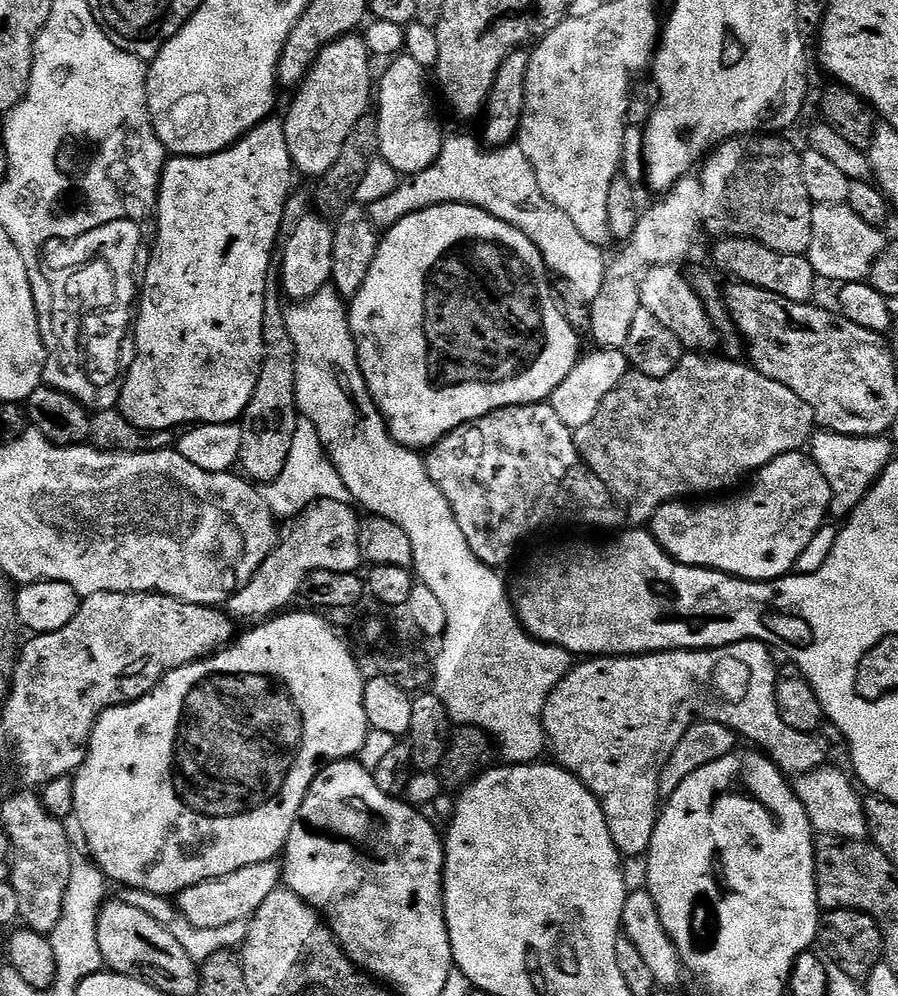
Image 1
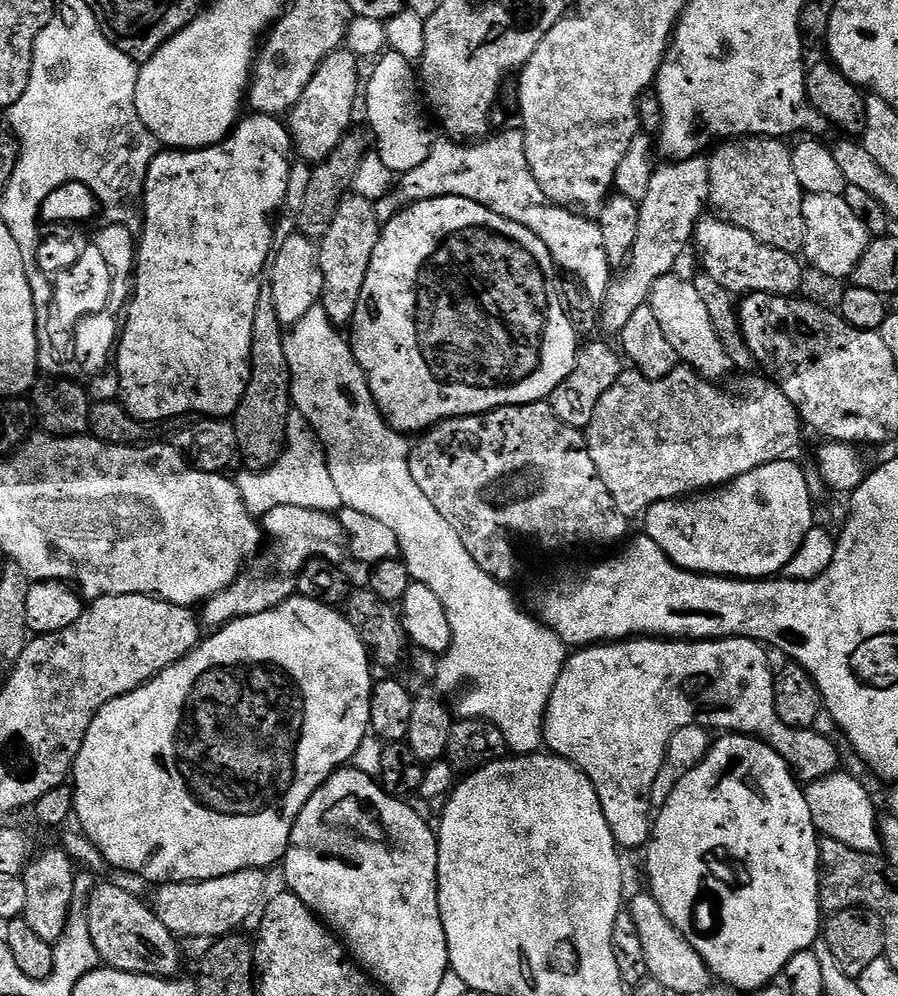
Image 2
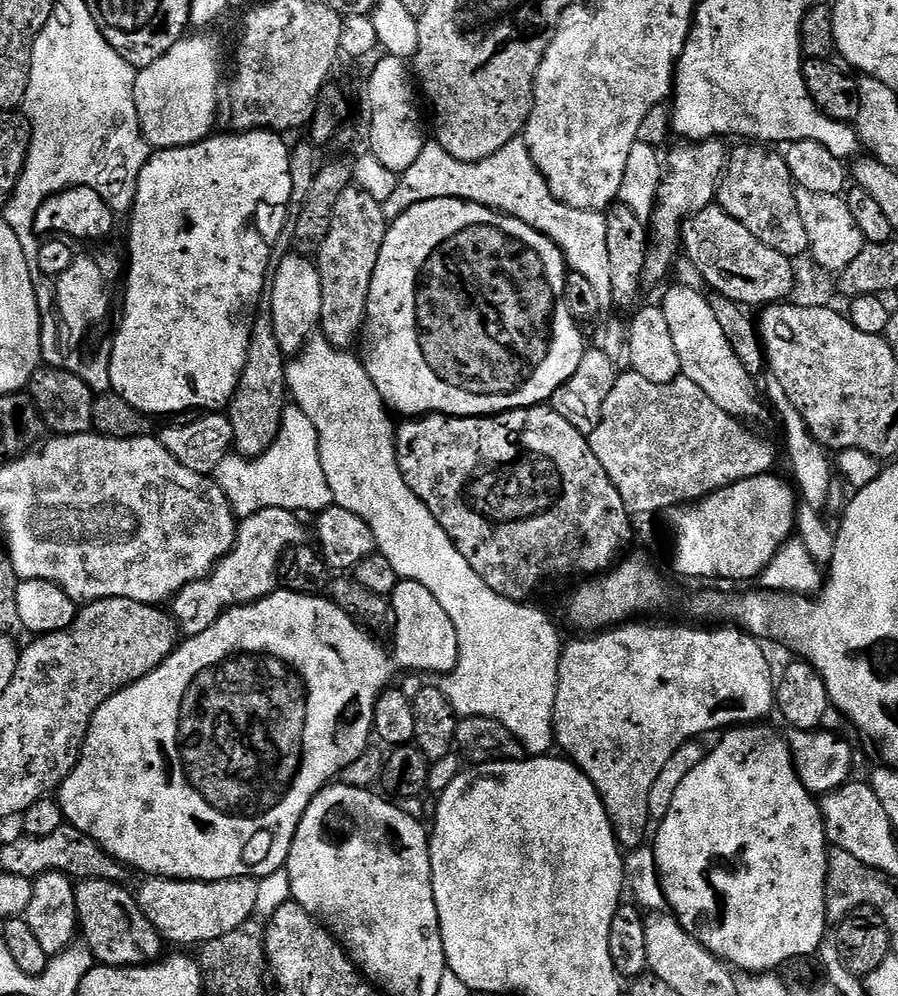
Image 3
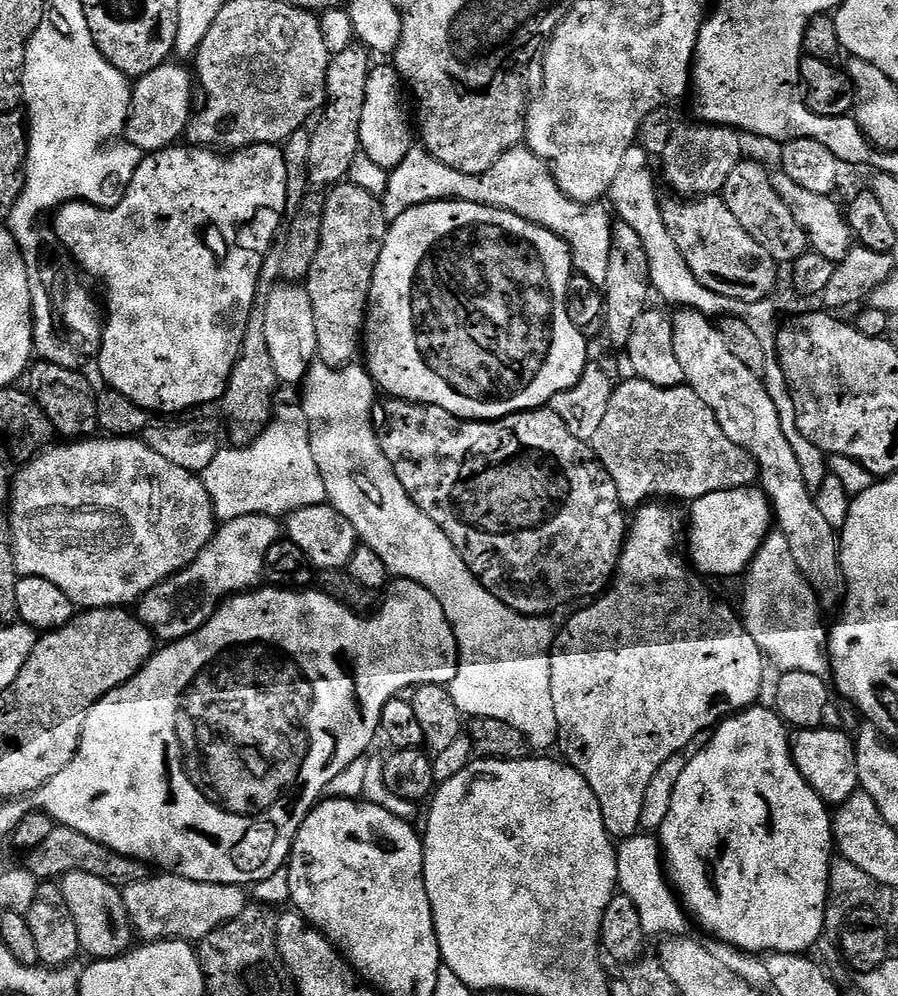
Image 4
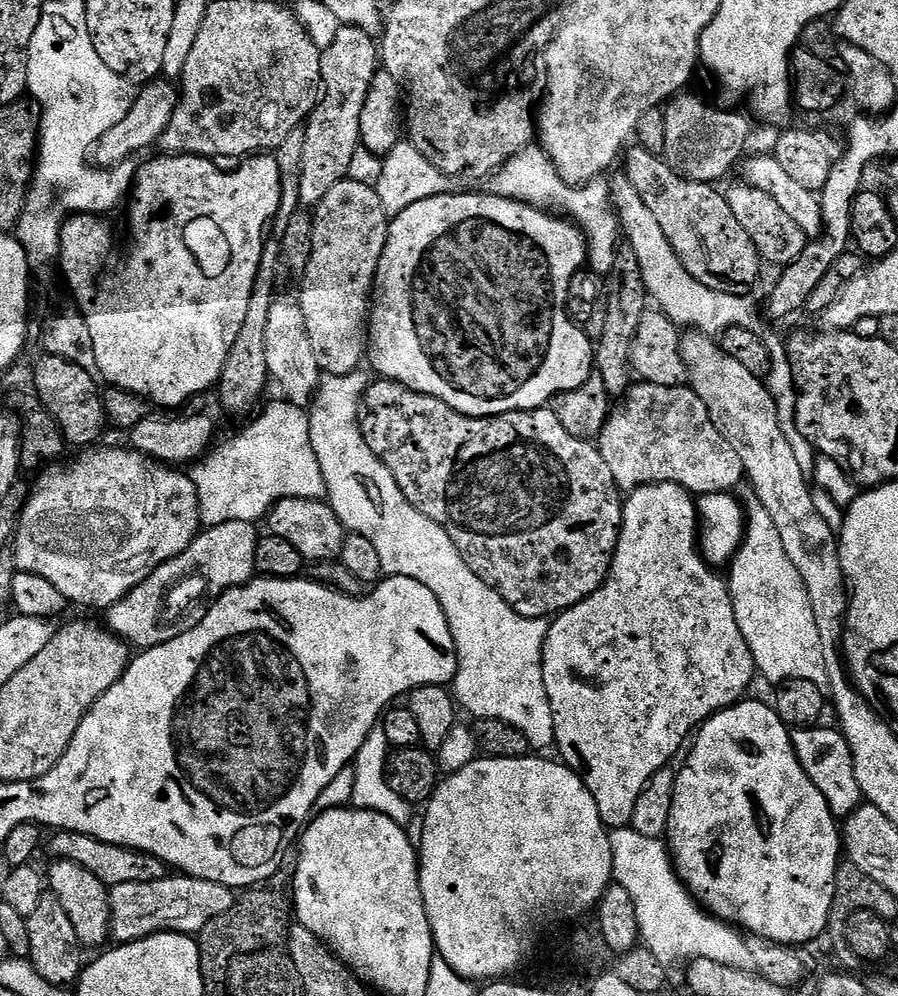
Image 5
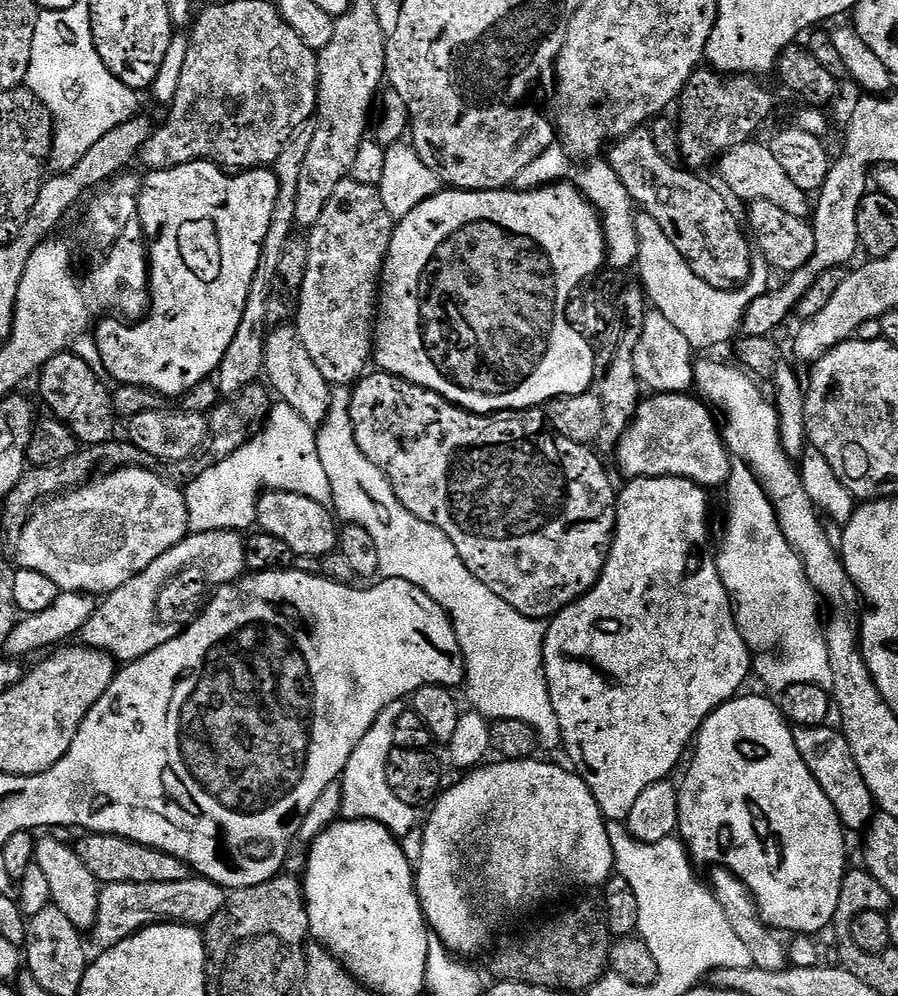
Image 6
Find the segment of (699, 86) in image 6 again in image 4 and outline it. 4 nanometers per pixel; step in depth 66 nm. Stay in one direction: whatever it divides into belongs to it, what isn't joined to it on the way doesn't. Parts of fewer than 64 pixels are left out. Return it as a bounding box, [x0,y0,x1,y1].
[660,122,743,198]

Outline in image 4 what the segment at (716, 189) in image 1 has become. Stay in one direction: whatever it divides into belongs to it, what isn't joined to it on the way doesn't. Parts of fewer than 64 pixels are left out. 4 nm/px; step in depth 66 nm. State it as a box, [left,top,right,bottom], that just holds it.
[722,158,809,262]

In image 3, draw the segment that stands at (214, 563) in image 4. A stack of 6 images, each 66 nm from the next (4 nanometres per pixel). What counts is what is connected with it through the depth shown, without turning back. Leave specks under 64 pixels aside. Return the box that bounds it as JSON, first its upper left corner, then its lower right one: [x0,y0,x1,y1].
[170,506,305,638]

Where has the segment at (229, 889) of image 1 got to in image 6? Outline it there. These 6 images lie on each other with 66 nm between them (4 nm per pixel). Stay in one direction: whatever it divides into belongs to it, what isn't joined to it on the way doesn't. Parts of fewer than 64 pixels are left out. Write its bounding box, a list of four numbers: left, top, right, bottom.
[90,878,225,950]

